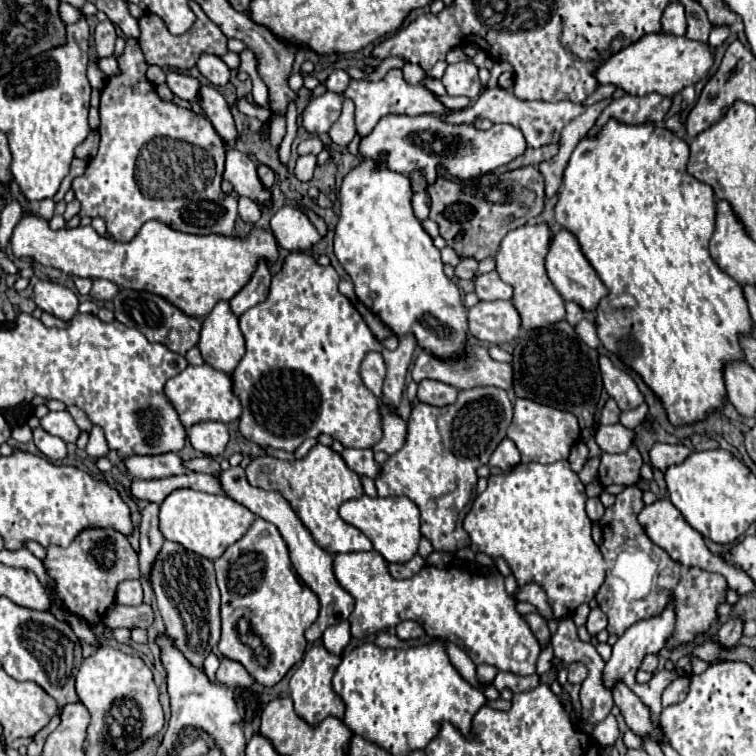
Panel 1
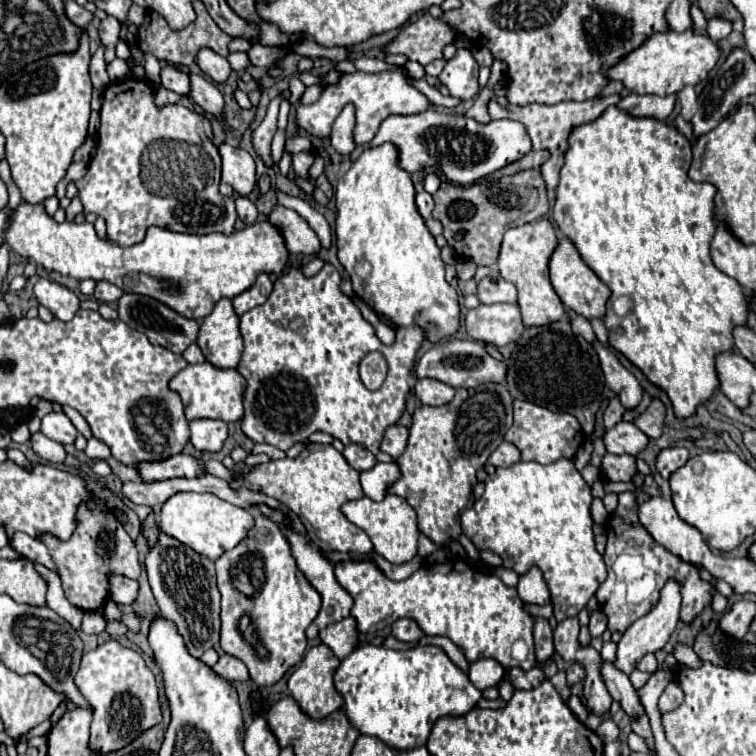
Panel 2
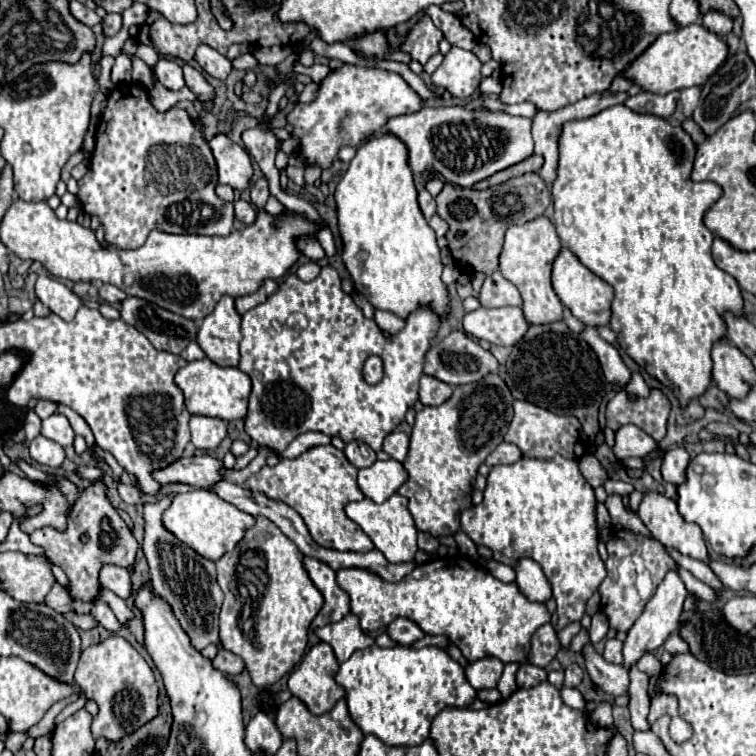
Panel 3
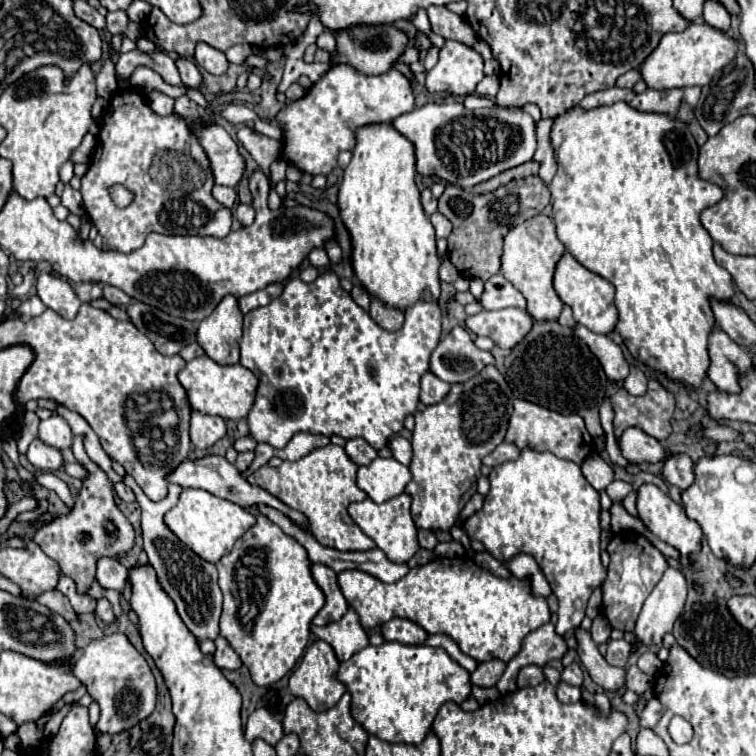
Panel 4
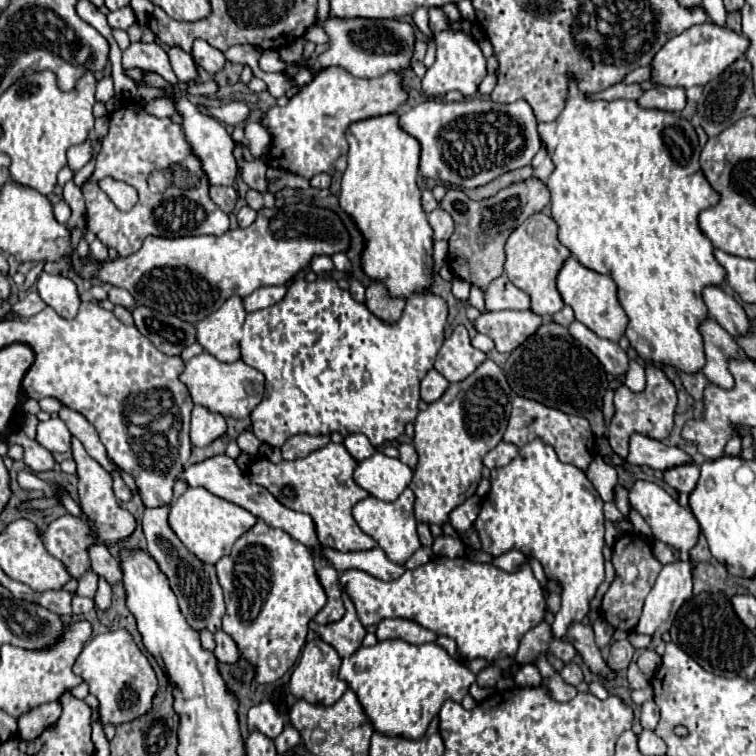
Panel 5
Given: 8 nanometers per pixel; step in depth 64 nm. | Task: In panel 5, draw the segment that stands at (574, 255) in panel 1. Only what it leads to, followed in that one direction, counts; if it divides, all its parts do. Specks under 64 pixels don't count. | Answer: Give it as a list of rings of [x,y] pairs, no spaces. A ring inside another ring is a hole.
[[[570,256],[558,274],[558,290],[560,290],[562,300],[572,306],[576,320],[586,324],[594,334],[598,334],[600,338],[612,340],[612,342],[618,342],[624,336],[626,326],[628,326],[628,316],[618,302],[616,284],[610,276],[598,274],[582,266],[574,256]]]

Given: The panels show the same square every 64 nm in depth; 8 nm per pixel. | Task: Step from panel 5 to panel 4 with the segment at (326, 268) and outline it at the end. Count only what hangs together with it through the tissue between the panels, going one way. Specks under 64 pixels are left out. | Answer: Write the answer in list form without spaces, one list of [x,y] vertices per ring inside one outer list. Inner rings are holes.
[[[316,248],[316,250],[310,252],[310,264],[314,268],[324,268],[324,266],[330,264],[330,260],[328,260],[328,256],[326,256],[326,252],[322,248]]]

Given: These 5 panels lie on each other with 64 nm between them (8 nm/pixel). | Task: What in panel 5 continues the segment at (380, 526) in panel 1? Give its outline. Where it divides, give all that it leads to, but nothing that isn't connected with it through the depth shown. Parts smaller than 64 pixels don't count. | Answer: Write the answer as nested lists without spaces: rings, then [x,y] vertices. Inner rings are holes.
[[[406,488],[394,502],[382,502],[374,496],[368,496],[366,500],[354,506],[354,518],[358,526],[368,536],[372,536],[378,542],[378,546],[386,552],[386,556],[396,564],[404,564],[420,548],[420,540],[416,534],[416,518],[414,518],[414,492],[410,488]]]

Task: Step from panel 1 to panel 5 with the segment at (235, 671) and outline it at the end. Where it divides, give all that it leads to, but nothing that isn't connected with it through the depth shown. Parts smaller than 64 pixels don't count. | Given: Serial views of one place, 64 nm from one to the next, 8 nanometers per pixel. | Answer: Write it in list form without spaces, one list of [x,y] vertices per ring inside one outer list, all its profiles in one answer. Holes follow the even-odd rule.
[[[218,630],[214,634],[216,638],[216,650],[214,650],[214,656],[220,660],[224,660],[226,664],[234,664],[238,660],[238,646],[236,642],[232,640],[232,636],[228,636],[224,630]]]

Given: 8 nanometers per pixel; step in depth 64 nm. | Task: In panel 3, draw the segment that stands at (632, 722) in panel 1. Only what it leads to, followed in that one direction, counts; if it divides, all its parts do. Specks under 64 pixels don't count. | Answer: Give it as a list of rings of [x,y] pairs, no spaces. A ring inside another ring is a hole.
[[[588,642],[582,650],[584,662],[586,662],[586,670],[592,678],[592,682],[596,686],[600,686],[606,694],[622,696],[624,692],[628,692],[628,670],[624,666],[616,666],[606,662],[596,650],[594,646]]]

